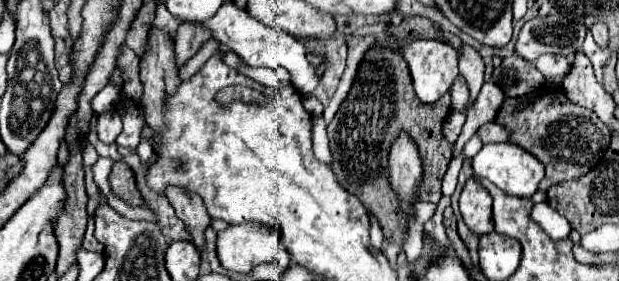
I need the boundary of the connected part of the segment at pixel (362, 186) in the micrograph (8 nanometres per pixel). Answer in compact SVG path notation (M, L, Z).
M369 49L349 97L341 105L335 119L327 125L327 135L335 157L333 173L337 175L339 185L343 185L349 193L357 195L361 203L381 221L385 239L403 241L407 229L397 215L395 193L387 183L387 151L393 143L393 137L399 129L405 129L417 141L425 171L419 199L437 203L441 199L441 181L451 161L453 149L453 145L447 143L441 135L441 125L447 117L449 103L451 93L445 93L439 101L433 103L433 107L421 103L413 91L411 73L407 69L405 59L389 49Z

